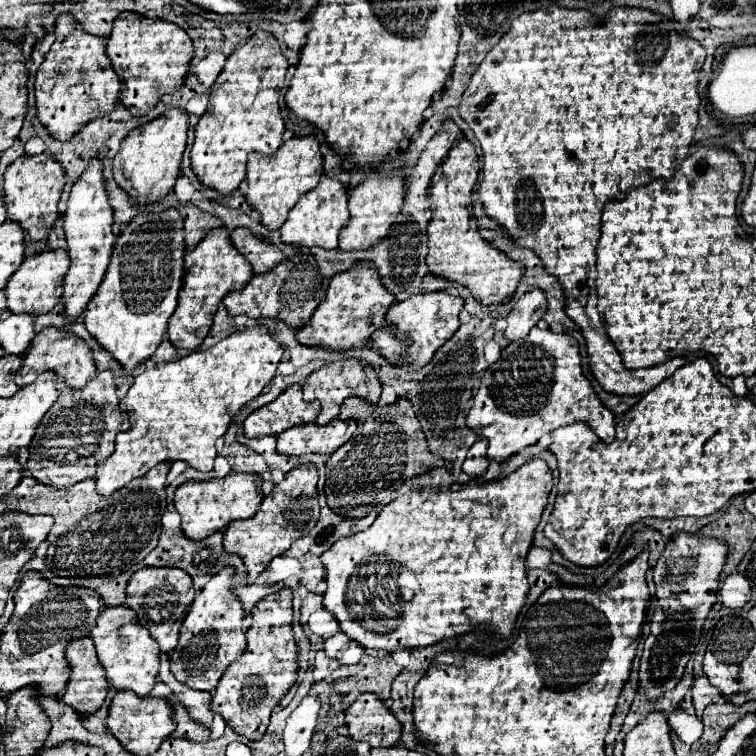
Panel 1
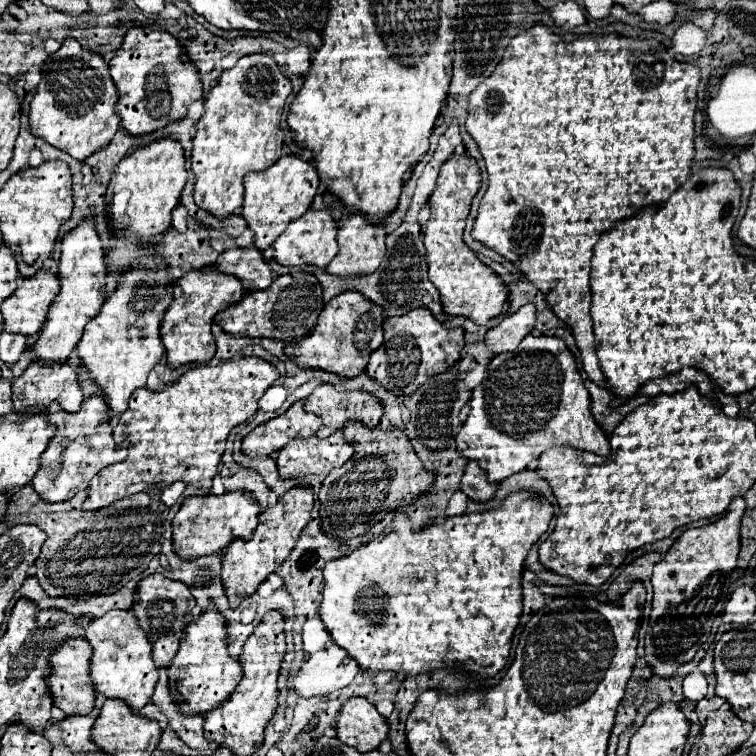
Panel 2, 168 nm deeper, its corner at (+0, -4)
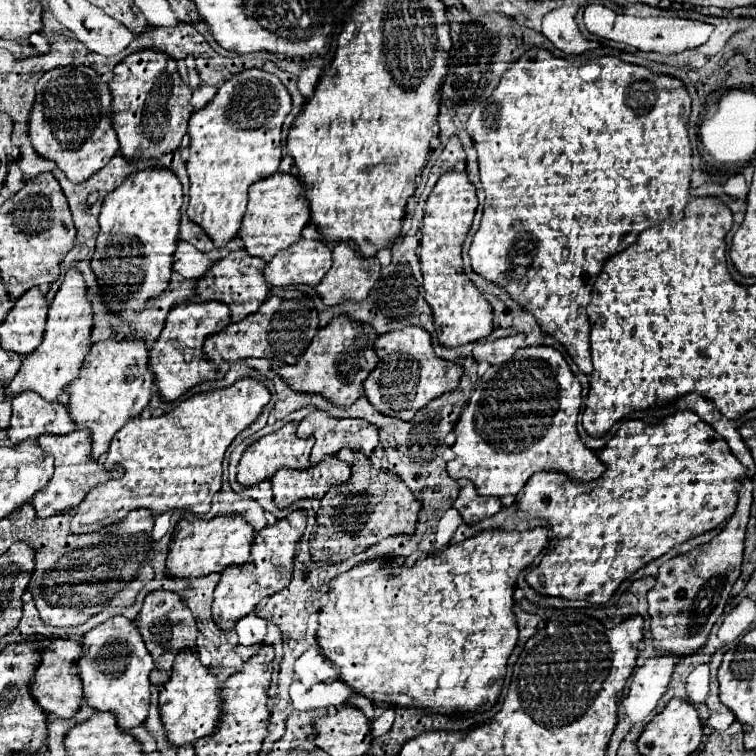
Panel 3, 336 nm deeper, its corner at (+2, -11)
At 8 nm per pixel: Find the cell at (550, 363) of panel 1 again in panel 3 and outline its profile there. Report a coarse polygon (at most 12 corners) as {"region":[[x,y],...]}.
{"region":[[530,345],[490,367],[458,421],[452,479],[518,495],[536,471],[604,465],[582,387]]}

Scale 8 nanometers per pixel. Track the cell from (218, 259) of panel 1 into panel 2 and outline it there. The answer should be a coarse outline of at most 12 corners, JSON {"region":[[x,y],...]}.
{"region":[[188,272],[160,336],[170,368],[216,354],[212,320],[242,300],[240,280]]}

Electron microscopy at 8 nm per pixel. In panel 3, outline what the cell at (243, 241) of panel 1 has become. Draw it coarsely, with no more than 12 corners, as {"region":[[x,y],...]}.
{"region":[[238,249],[196,285],[200,301],[230,305],[232,321],[268,297],[266,261]]}

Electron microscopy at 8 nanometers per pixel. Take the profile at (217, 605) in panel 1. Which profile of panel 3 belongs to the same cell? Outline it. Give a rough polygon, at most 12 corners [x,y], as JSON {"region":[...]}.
{"region":[[178,651],[160,687],[172,745],[210,735],[222,719],[218,677]]}

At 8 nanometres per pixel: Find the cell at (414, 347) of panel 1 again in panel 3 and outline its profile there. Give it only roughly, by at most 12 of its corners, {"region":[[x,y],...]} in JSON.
{"region":[[416,325],[380,335],[364,393],[410,421],[462,367]]}

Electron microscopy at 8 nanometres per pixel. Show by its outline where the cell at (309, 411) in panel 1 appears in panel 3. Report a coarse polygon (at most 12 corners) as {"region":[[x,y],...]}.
{"region":[[286,423],[242,453],[238,481],[254,485],[280,467],[306,469],[314,439]]}

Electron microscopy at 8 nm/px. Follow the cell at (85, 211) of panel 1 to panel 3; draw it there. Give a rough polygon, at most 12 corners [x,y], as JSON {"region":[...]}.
{"region":[[72,265],[48,311],[40,347],[8,395],[54,401],[90,351],[94,311]]}

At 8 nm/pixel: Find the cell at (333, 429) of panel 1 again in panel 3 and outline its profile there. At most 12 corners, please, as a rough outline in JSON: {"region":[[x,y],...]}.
{"region":[[336,455],[270,479],[284,509],[302,497],[322,499],[346,483],[350,465]]}

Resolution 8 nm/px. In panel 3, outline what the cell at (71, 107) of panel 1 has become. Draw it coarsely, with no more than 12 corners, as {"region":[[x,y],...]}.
{"region":[[86,65],[36,85],[38,155],[82,183],[116,153],[112,95]]}

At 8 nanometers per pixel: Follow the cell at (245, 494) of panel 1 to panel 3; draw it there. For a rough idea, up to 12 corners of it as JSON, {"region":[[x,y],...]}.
{"region":[[242,515],[180,519],[166,571],[202,577],[248,563]]}

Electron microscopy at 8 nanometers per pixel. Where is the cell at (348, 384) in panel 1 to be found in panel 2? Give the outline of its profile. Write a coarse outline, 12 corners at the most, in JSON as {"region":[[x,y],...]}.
{"region":[[320,384],[304,410],[322,418],[328,438],[356,420],[376,428],[382,404],[368,392],[338,392]]}

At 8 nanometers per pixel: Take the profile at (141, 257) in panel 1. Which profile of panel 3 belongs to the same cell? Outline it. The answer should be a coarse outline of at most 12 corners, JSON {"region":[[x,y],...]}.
{"region":[[134,335],[94,343],[70,383],[92,457],[140,415],[154,387]]}

